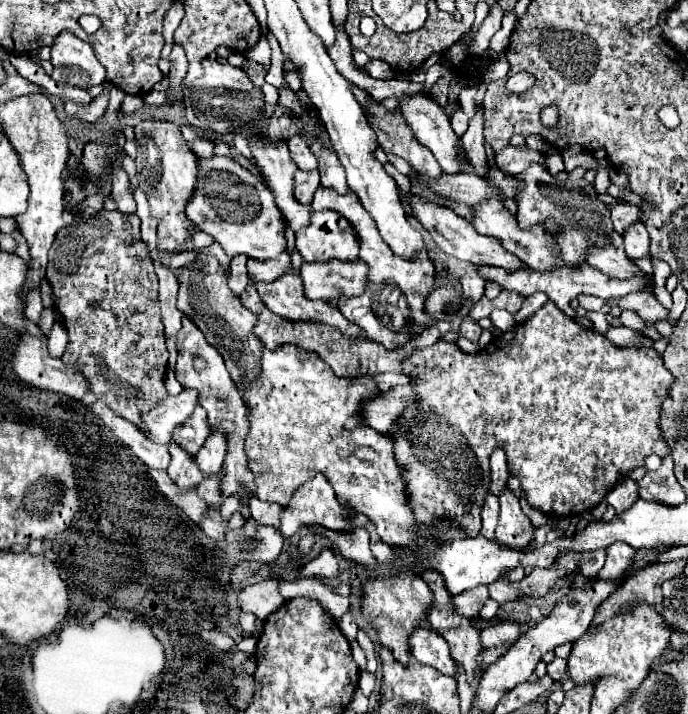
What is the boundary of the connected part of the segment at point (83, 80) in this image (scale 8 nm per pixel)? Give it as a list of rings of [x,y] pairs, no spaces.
[[[61,32],[51,46],[51,78],[77,88],[91,88],[105,80],[105,68],[95,60],[91,44],[71,32]]]

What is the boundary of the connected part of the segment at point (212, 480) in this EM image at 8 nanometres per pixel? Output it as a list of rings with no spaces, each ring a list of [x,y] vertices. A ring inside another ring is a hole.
[[[223,470],[215,472],[215,476],[203,476],[203,480],[199,482],[199,488],[195,488],[197,496],[201,496],[209,506],[211,504],[221,504],[221,496],[219,496],[219,476],[223,476]]]

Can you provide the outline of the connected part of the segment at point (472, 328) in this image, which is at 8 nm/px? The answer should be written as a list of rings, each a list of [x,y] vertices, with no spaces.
[[[467,318],[467,320],[463,320],[459,334],[477,344],[477,342],[479,342],[479,336],[481,336],[481,326],[479,326],[475,320],[469,320],[469,318]]]

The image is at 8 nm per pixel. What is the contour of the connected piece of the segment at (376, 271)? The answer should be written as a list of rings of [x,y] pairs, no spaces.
[[[319,188],[313,198],[313,208],[329,208],[345,216],[353,224],[355,234],[359,236],[359,242],[361,242],[359,258],[369,264],[367,290],[361,296],[341,298],[337,304],[337,308],[343,312],[343,316],[349,322],[355,322],[357,326],[361,326],[369,340],[385,344],[385,348],[397,346],[397,334],[411,338],[409,336],[411,332],[419,334],[429,324],[437,324],[437,320],[431,320],[431,316],[427,316],[427,310],[425,310],[427,296],[435,290],[435,278],[437,278],[433,262],[429,258],[421,258],[421,254],[425,252],[419,252],[411,262],[395,256],[391,246],[379,236],[379,230],[375,228],[375,220],[367,216],[367,210],[359,204],[359,198],[353,192],[339,194],[335,190]]]

